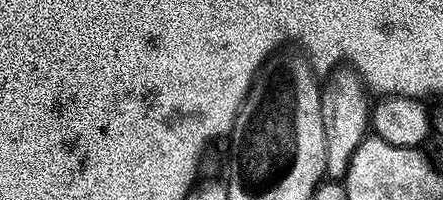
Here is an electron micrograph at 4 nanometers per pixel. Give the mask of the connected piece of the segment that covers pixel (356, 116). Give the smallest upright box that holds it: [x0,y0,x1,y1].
[320,67,371,181]

